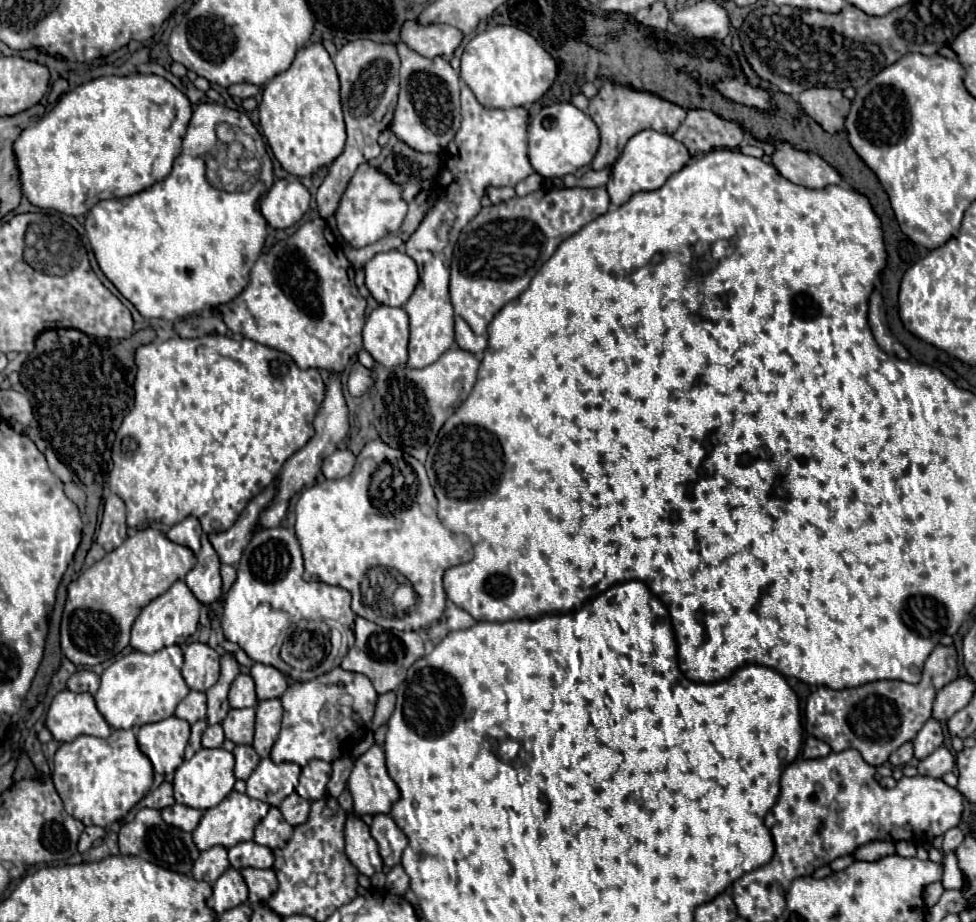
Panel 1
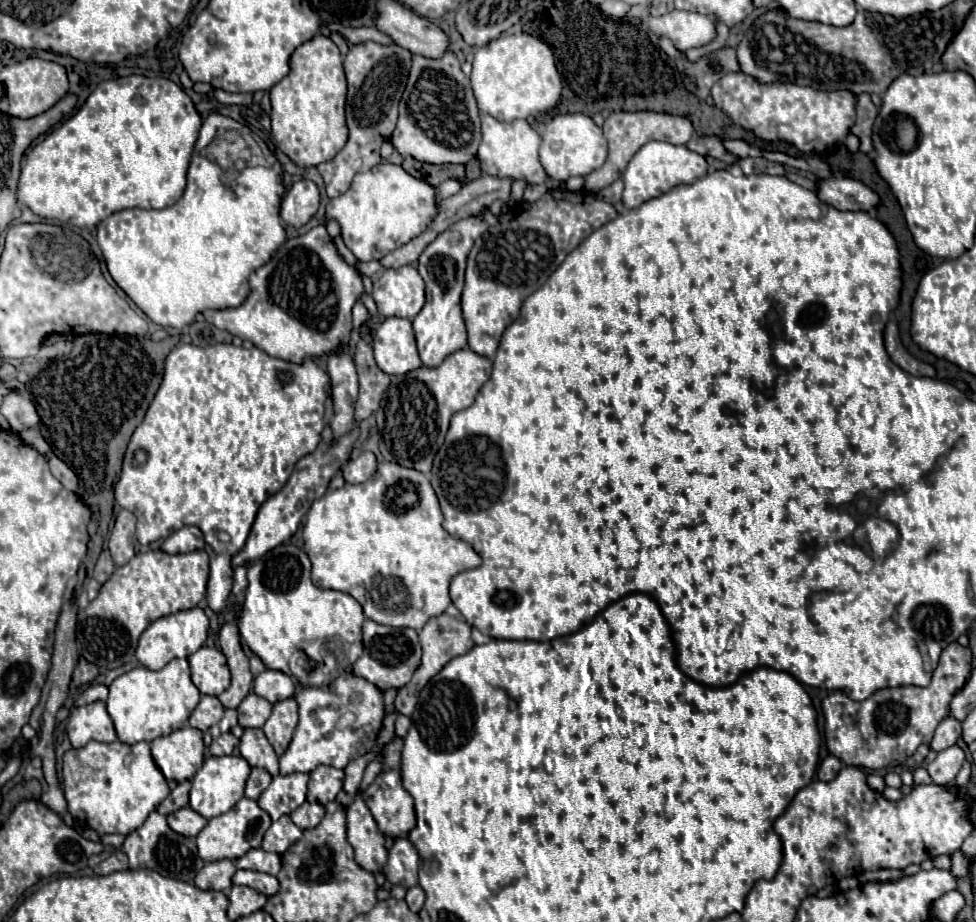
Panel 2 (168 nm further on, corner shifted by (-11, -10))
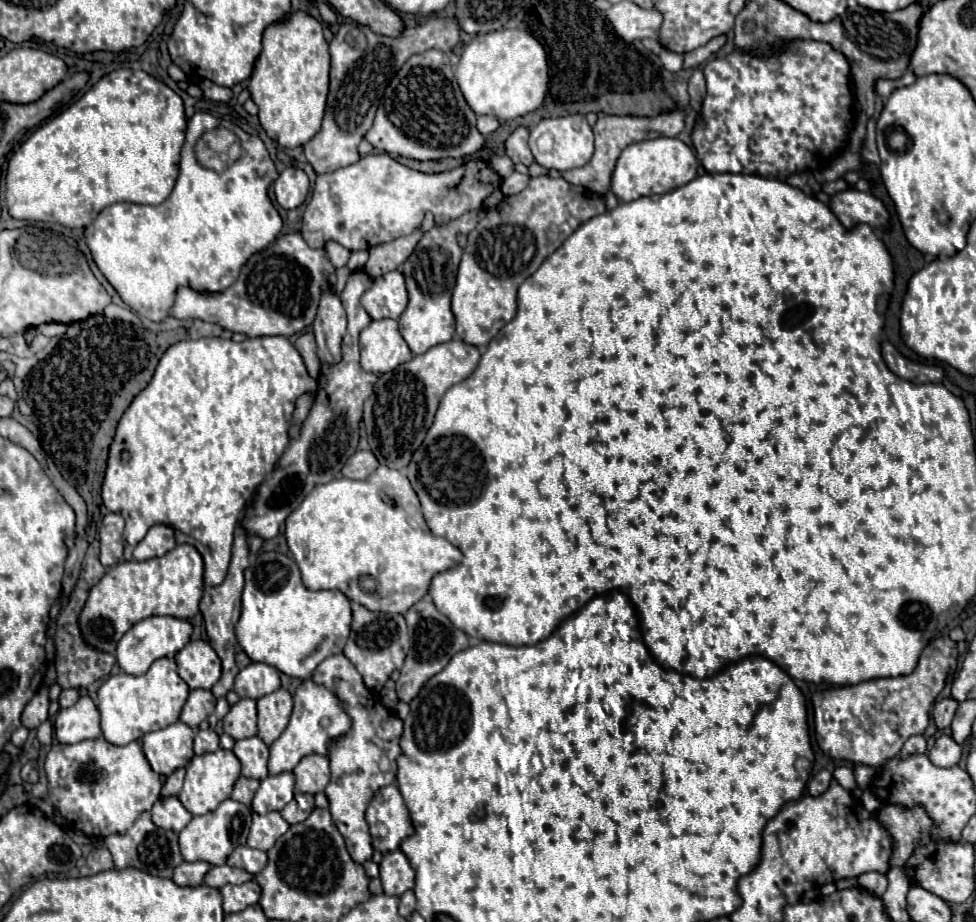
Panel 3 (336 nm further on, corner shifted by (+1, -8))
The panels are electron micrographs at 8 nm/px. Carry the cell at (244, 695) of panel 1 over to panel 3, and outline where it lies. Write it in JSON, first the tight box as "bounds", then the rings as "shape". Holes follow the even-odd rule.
{"bounds":[224,698,256,740],"shape":[[[242,698],[224,716],[224,732],[234,740],[250,738],[256,734],[256,700]]]}

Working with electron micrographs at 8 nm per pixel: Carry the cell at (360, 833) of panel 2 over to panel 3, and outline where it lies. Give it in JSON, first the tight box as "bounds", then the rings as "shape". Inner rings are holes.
{"bounds":[312,654,402,864],"shape":[[[336,654],[326,658],[312,676],[314,682],[324,684],[334,690],[338,698],[346,704],[346,712],[354,720],[348,734],[344,734],[338,742],[330,746],[330,772],[332,780],[326,786],[326,796],[330,800],[330,814],[346,840],[348,854],[354,862],[364,864],[372,858],[372,838],[368,834],[368,824],[364,820],[364,812],[374,792],[384,784],[392,784],[396,780],[396,758],[400,754],[398,738],[402,734],[402,720],[382,706],[380,696],[368,690],[344,654]]]}

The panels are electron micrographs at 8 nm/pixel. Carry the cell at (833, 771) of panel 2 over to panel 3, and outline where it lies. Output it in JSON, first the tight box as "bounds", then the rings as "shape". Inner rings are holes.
{"bounds":[808,768,832,796],"shape":[[[822,768],[818,774],[814,774],[814,776],[810,778],[810,782],[808,782],[808,794],[810,794],[810,796],[822,794],[822,792],[828,788],[830,780],[832,780],[832,774],[830,774],[826,768]]]}

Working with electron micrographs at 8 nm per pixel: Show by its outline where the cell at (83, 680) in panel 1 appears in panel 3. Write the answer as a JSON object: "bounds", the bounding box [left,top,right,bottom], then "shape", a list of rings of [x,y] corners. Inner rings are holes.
{"bounds":[58,688,80,708],"shape":[[[70,688],[70,690],[62,690],[58,704],[60,704],[60,708],[70,708],[70,706],[74,706],[74,704],[78,702],[78,698],[80,698],[78,690],[74,690],[74,688]]]}

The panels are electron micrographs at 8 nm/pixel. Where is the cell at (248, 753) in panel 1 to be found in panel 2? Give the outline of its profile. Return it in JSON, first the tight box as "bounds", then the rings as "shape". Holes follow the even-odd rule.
{"bounds":[246,768,272,800],"shape":[[[252,768],[250,778],[246,782],[246,798],[250,800],[258,800],[260,794],[264,792],[264,788],[268,788],[272,776],[268,772],[264,772],[262,768]]]}

